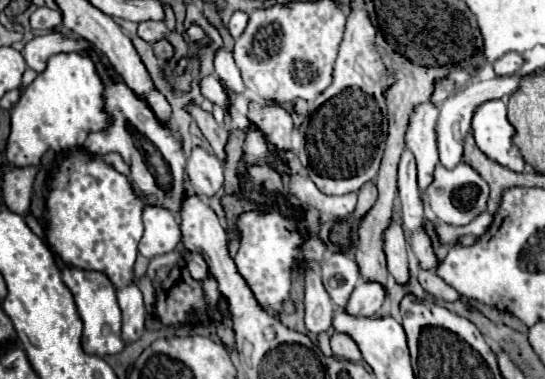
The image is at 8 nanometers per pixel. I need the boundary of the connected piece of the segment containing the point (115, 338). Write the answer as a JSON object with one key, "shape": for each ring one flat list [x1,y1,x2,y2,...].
{"shape":[[66,267,62,271,62,281,64,285,72,291,78,315,82,319,82,349,90,355,110,355,110,353,120,353,124,349,124,343,120,339,120,325,122,325,122,315,118,307,118,299,114,285,110,279,100,273,100,271,86,271,78,267]]}

